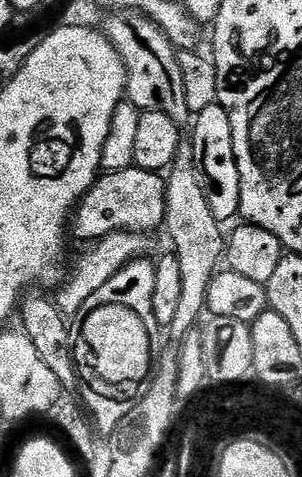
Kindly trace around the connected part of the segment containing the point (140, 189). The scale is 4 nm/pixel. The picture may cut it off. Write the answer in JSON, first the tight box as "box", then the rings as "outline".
{"box":[69,168,167,243],"outline":[[[129,168],[121,171],[107,171],[89,187],[89,191],[75,206],[74,214],[69,222],[69,233],[72,238],[86,243],[100,241],[110,233],[142,233],[151,235],[154,229],[164,228],[163,220],[167,214],[167,183],[160,174],[144,169]]]}

